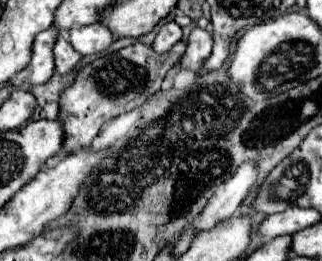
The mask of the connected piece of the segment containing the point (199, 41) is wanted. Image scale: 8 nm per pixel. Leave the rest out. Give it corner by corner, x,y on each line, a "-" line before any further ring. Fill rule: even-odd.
195,28
189,34
189,42
187,42
187,50
185,50
183,58
181,58
181,66
197,72
203,66
203,62
211,56
211,48
213,48
211,30

